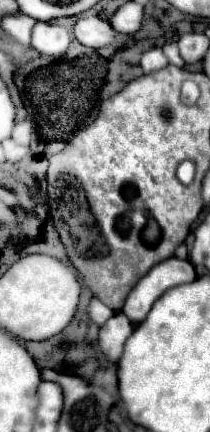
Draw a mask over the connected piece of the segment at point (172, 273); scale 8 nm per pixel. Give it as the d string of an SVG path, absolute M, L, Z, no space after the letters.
M167 258L163 262L159 262L157 266L153 266L129 292L121 312L127 314L127 318L131 318L131 322L141 322L153 302L163 296L169 288L175 288L179 284L187 282L187 260L179 260L179 258Z

